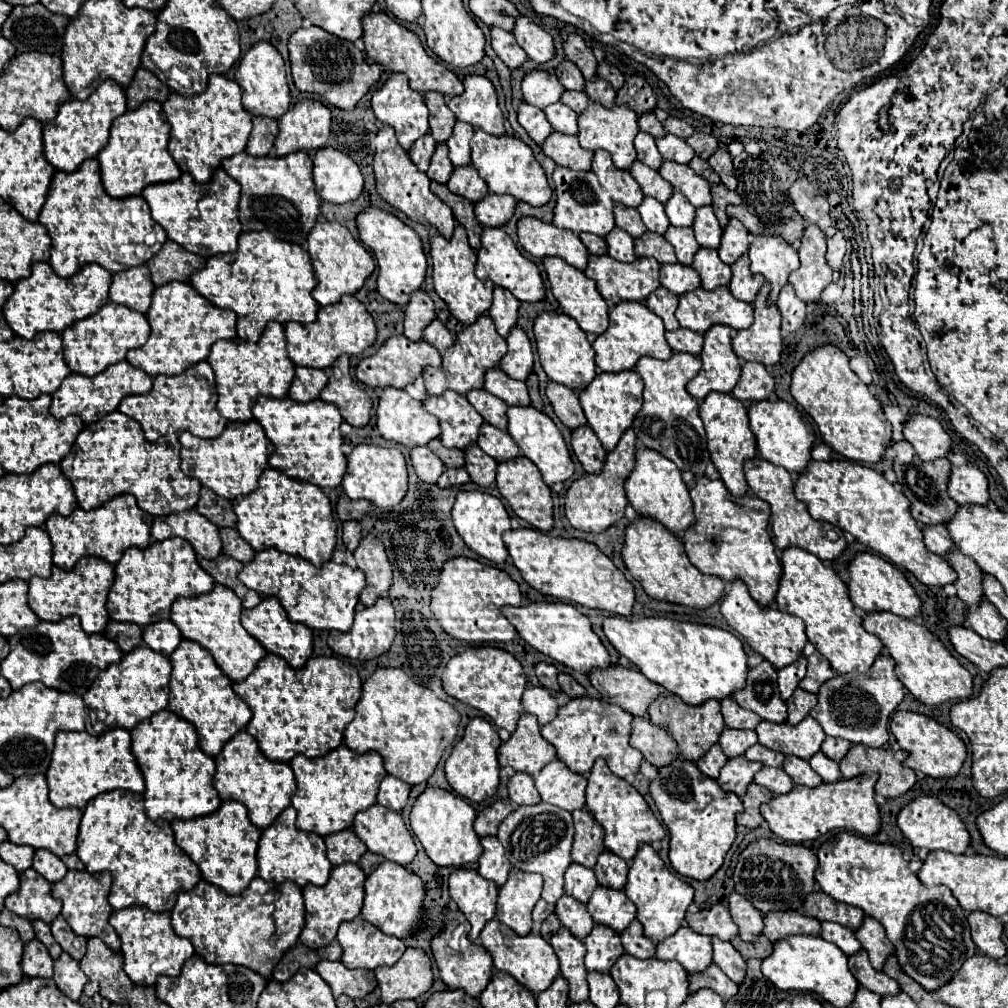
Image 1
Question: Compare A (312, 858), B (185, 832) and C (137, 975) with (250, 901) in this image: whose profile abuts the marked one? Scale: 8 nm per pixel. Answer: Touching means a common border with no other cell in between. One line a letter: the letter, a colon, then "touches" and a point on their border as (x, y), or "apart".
A: touches (279, 882)
B: touches (224, 889)
C: touches (180, 935)

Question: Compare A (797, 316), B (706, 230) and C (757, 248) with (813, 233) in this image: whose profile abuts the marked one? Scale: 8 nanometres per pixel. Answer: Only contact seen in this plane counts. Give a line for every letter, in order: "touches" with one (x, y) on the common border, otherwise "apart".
A: touches (796, 293)
B: apart
C: touches (797, 267)

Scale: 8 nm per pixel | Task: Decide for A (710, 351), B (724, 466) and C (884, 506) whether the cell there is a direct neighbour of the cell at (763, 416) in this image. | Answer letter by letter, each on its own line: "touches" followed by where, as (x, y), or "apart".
A: apart
B: touches (751, 430)
C: touches (805, 465)

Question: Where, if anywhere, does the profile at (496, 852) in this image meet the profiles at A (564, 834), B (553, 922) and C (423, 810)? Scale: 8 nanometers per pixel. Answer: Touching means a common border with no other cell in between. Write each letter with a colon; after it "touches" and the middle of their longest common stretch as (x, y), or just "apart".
A: touches (504, 850)
B: apart
C: touches (481, 849)

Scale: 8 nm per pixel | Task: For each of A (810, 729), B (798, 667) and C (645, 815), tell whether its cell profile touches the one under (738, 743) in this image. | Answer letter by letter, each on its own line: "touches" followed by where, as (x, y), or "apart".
A: touches (756, 735)
B: apart
C: apart

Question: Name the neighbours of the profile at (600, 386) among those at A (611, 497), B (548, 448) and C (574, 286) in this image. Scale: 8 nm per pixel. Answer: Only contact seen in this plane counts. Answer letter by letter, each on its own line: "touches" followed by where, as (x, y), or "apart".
A: touches (619, 439)
B: apart
C: apart

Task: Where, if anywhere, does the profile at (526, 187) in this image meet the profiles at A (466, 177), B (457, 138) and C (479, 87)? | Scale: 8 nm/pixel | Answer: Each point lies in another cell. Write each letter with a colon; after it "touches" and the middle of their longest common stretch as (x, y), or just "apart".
A: touches (480, 176)
B: touches (470, 147)
C: touches (488, 132)

